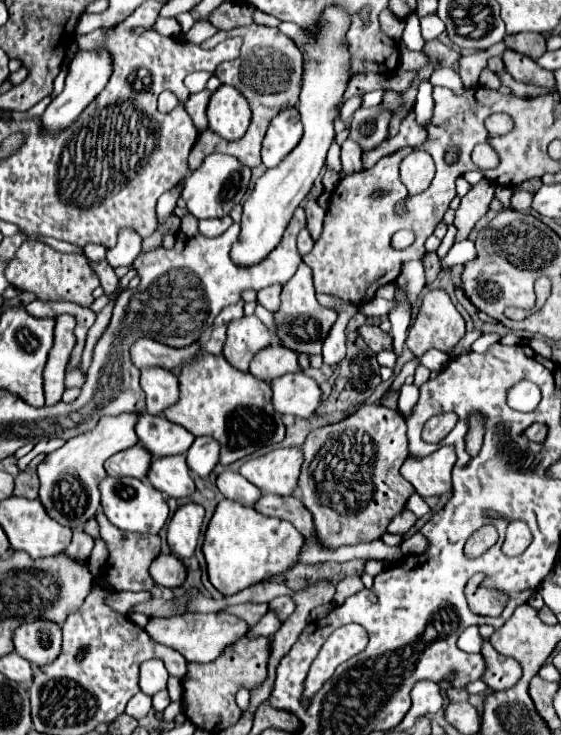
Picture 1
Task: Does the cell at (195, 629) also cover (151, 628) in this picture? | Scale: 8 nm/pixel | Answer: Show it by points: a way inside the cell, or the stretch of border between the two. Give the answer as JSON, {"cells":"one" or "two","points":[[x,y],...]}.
{"cells":"one","points":[[193,638]]}

